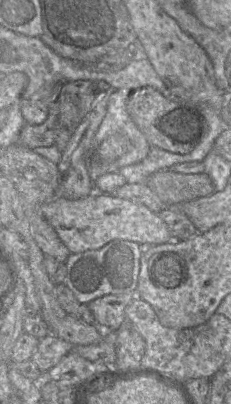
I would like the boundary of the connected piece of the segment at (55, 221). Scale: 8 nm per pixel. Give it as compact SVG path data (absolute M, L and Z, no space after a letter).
M94 192L77 200L58 195L42 206L42 214L71 254L97 250L113 240L136 242L142 247L174 240L158 213L152 212L143 204L118 198L113 194Z

